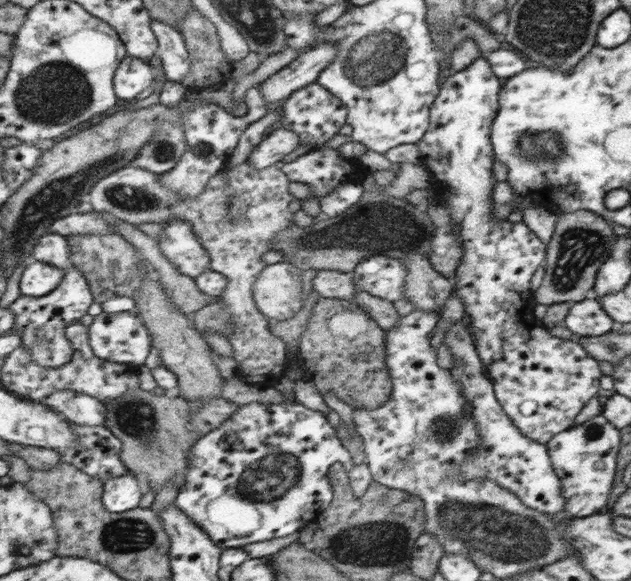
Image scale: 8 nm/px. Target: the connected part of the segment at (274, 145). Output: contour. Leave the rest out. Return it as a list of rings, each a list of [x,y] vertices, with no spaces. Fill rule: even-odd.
[[[281,127],[267,135],[255,150],[251,150],[247,162],[250,162],[256,170],[275,166],[277,162],[283,160],[287,154],[299,146],[299,135]]]

